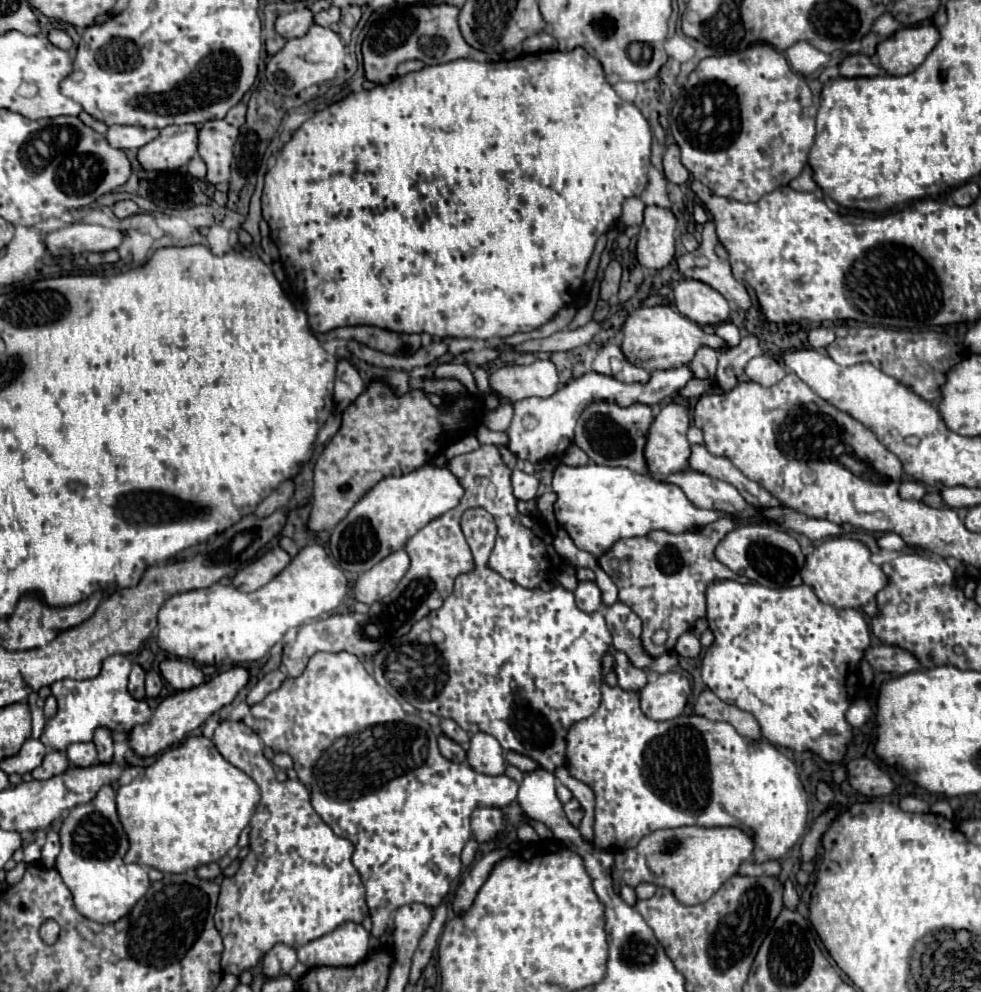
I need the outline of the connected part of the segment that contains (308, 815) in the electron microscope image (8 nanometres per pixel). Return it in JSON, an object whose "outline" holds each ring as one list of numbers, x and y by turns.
{"outline":[[223,721,213,735,213,743,231,765,247,773,261,789,261,803,249,823,249,855,241,861,241,867,233,877,223,879,215,913,215,927,219,933,223,921,225,951,221,967,225,973,241,975,243,971,253,969,275,943,305,945,331,933,335,927,347,921,361,923,369,915,369,907,365,903,363,881,351,863,351,855,355,849,353,843,349,839,337,837,331,827,323,823,323,819,309,803,309,791,299,779,287,779,283,783,277,781,271,761,263,755,263,743,259,735,243,721]]}

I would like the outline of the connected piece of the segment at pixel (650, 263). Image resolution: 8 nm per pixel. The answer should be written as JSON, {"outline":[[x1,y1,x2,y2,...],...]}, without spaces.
{"outline":[[645,207,645,219,641,223,637,239,637,259,643,267,663,269,675,255,675,229,677,217,671,209]]}

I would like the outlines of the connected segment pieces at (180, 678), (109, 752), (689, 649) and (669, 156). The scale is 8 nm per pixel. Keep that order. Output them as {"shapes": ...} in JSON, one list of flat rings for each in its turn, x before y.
{"shapes":[[[163,659,159,669,163,679,176,691,193,689,205,681,199,666,185,659]],[[97,727,93,743,97,745,99,751,99,761,111,761,113,759,113,737,111,737,111,729,107,727]],[[687,631,685,635,679,637,677,645,675,645,675,651,681,655,681,657,697,657,701,653,701,643,699,643,699,637,695,637,691,631]],[[675,143,669,145,667,151,665,151,665,155,663,155,663,169,665,169,665,177,671,183,683,185,689,179,689,171,683,167,683,163,681,163,679,157,681,157,679,147]]]}

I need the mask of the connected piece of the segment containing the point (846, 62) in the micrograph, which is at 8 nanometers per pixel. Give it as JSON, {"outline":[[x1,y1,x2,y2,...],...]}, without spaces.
{"outline":[[861,53,847,55,839,65,839,75,847,77,847,79,851,79,851,77,875,77,879,73,881,73,881,69,877,65,873,65,867,55,861,55]]}

